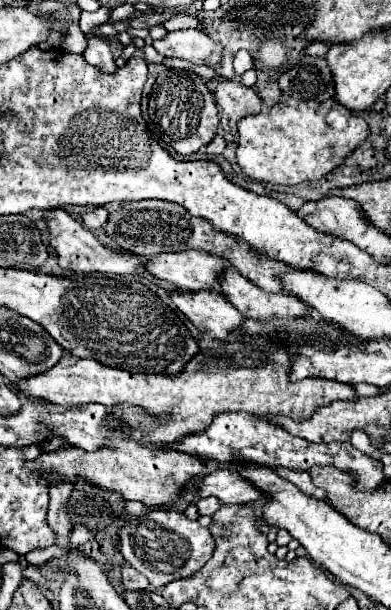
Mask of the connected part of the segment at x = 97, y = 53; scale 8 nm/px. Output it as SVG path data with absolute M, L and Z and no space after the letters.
M90 36L90 38L88 38L88 46L86 46L86 50L84 50L84 58L86 58L90 64L102 68L104 72L114 72L114 68L116 68L108 44L106 44L102 38L98 38L98 36Z

